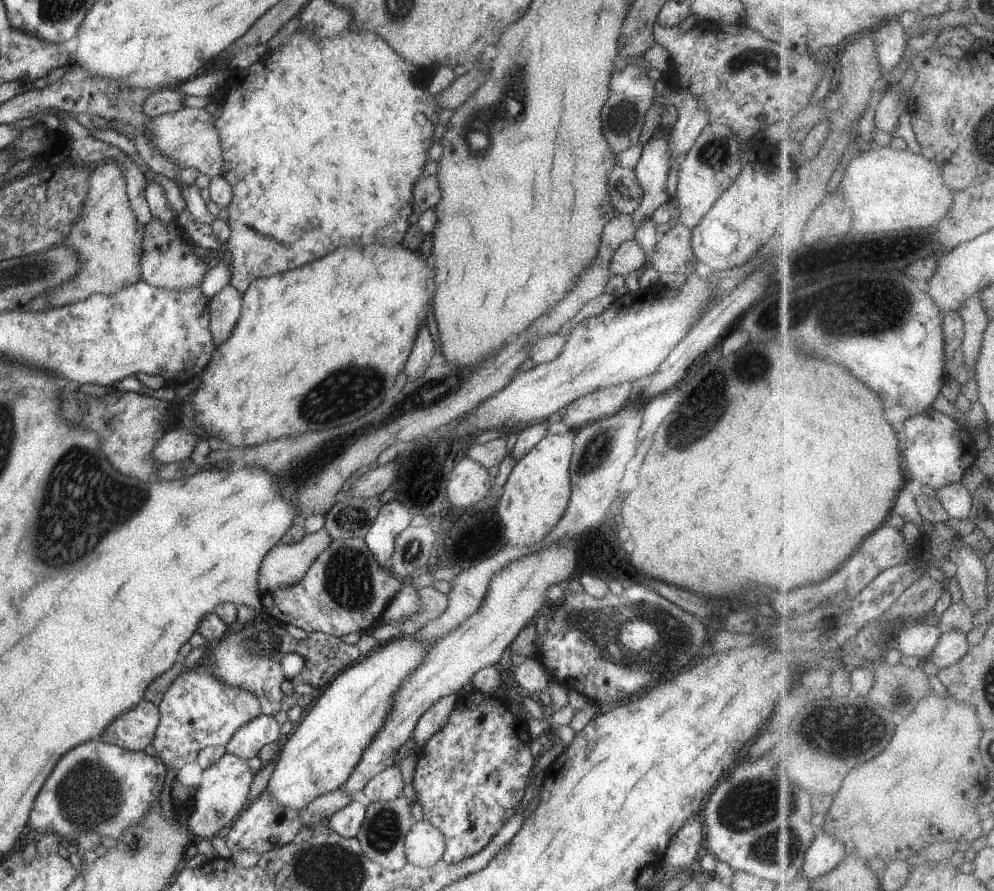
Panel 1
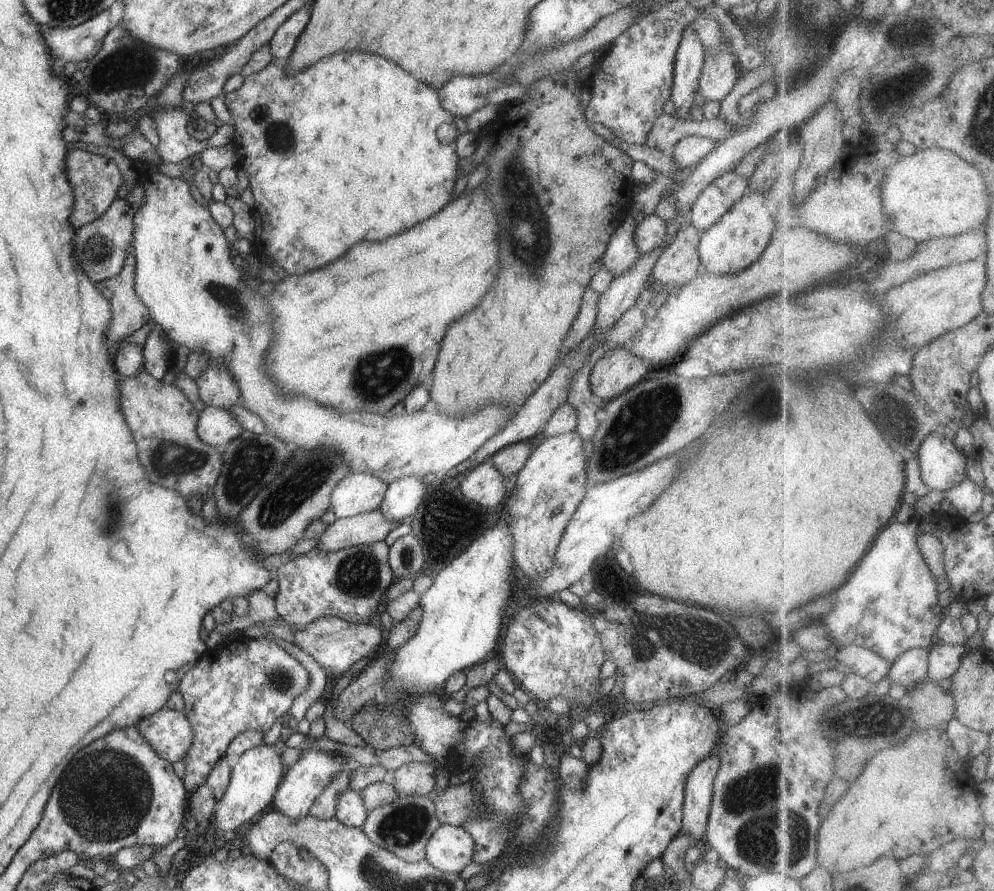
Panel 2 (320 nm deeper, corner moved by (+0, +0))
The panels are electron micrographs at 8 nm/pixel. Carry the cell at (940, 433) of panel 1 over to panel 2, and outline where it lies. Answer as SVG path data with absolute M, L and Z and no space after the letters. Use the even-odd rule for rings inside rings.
M932 435L921 448L924 480L933 488L949 491L968 480L968 457L948 437Z

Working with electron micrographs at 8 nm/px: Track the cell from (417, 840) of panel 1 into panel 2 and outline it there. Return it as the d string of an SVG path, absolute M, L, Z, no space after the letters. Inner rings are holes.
M441 824L425 848L426 860L440 872L459 874L473 861L475 840L462 825Z

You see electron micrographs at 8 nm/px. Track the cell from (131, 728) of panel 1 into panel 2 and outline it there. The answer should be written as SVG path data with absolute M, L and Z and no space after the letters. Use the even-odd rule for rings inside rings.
M162 707L160 711L155 712L152 716L144 717L141 721L135 724L137 731L152 745L163 759L174 764L177 760L183 760L191 750L193 739L192 725L184 711L177 711Z

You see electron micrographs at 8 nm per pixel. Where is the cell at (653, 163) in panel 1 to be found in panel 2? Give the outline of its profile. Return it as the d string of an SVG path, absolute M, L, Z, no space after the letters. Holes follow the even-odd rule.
M690 24L684 28L675 54L671 94L676 108L675 117L692 119L688 116L688 111L694 106L694 96L699 90L704 59L704 47L698 39L697 30Z

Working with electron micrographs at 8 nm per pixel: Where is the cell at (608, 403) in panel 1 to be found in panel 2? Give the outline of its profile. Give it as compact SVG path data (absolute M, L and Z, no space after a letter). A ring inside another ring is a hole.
M624 344L611 347L592 367L589 378L596 396L608 402L636 386L652 370L644 360L631 353Z

